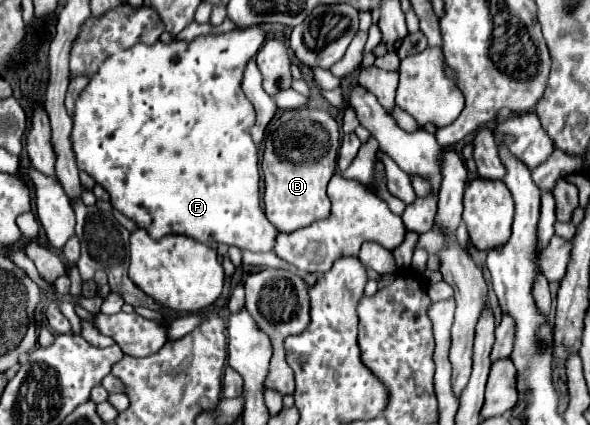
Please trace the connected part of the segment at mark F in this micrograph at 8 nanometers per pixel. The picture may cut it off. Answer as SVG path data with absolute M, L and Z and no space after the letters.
M255 25L255 27L235 29L235 31L219 33L219 35L201 35L189 43L175 39L171 43L157 41L155 45L137 45L137 47L119 51L117 55L109 57L99 67L99 73L89 81L89 85L79 95L77 107L75 107L75 117L73 117L73 135L71 135L79 169L87 171L99 185L103 185L103 189L111 195L113 207L119 209L129 219L133 219L139 227L145 227L153 239L161 239L163 235L179 233L179 235L193 237L195 241L201 241L207 245L225 243L225 245L235 245L239 249L249 249L253 253L273 251L273 243L275 243L279 231L269 223L269 219L265 217L261 203L259 203L259 163L257 163L257 147L251 139L251 127L255 125L255 111L241 89L245 63L257 55L263 41L265 41L265 33L261 27Z

